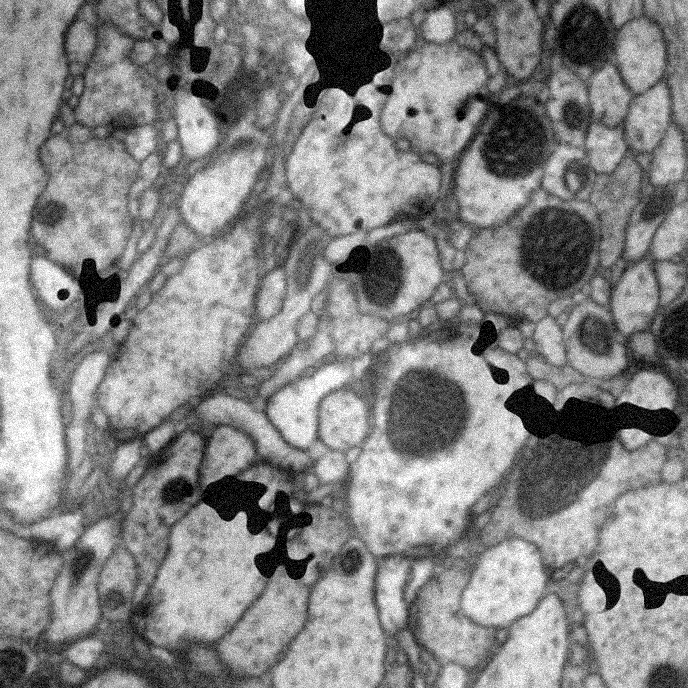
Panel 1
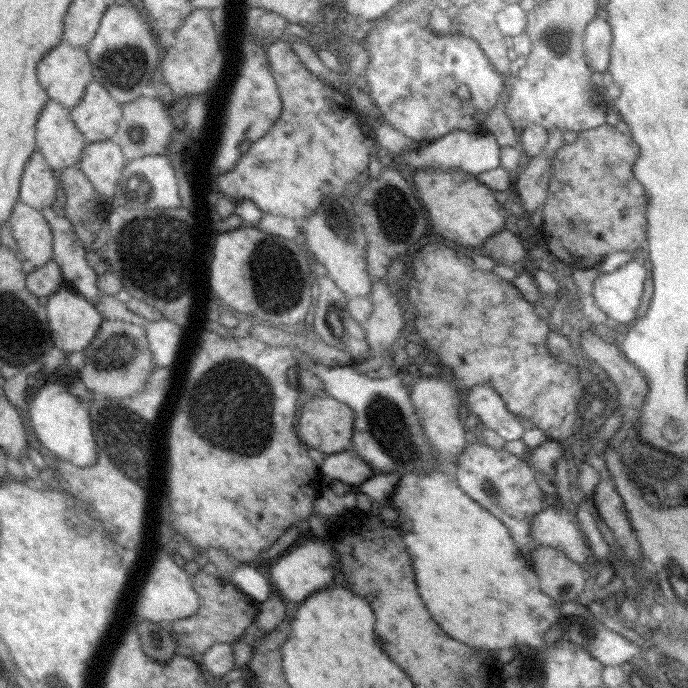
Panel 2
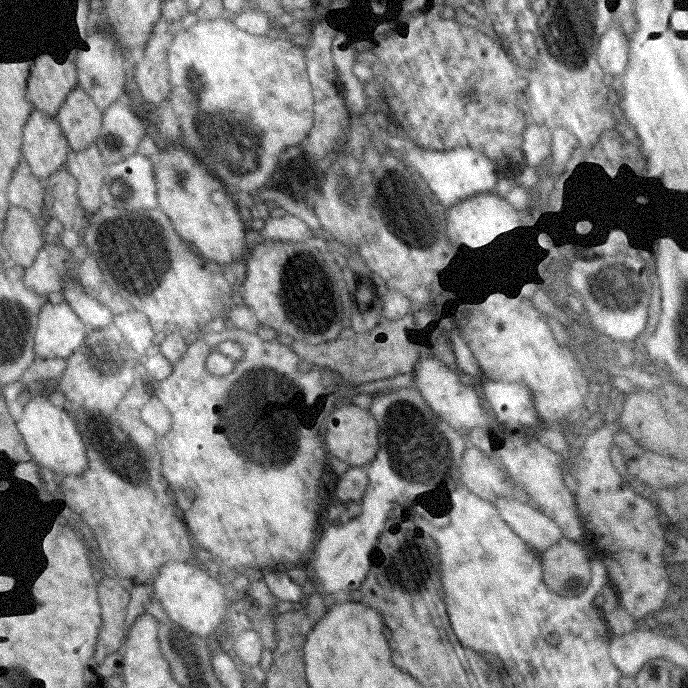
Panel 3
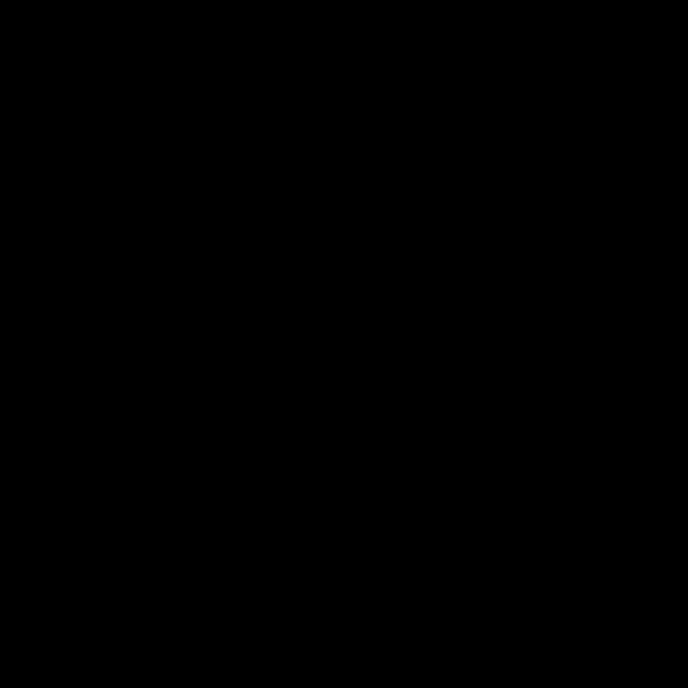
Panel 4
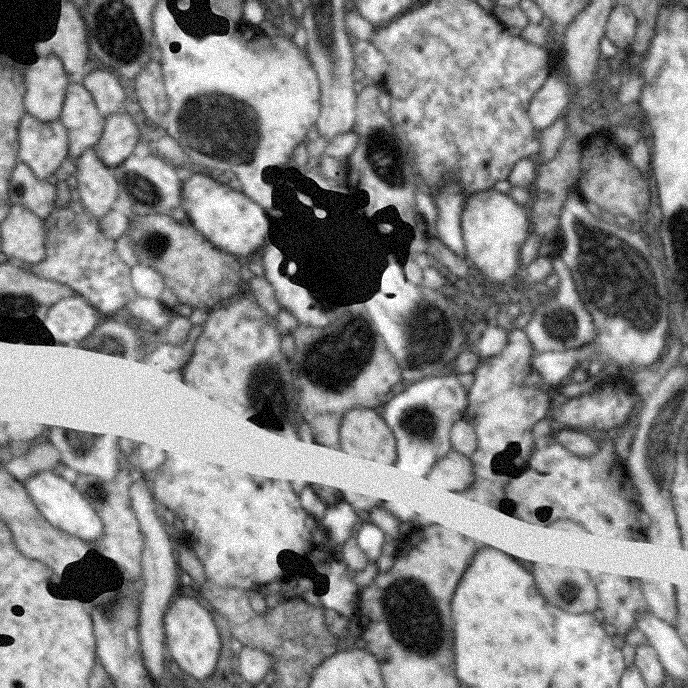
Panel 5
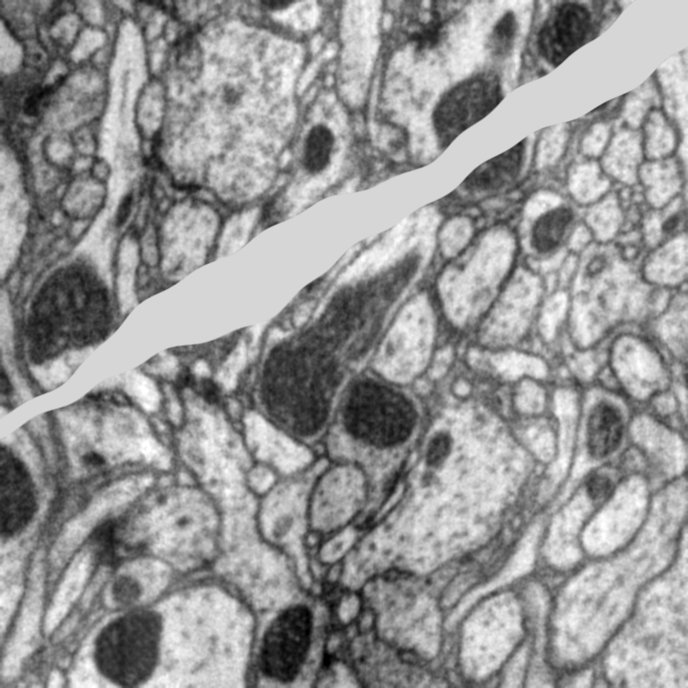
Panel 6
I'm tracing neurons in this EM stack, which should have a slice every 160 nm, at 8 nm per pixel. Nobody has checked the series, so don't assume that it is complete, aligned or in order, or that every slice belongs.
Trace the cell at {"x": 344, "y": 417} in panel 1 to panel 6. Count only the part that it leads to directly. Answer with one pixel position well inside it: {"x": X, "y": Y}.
{"x": 338, "y": 496}

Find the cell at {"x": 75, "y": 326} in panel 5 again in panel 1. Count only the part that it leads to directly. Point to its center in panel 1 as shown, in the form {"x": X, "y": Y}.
{"x": 634, "y": 300}

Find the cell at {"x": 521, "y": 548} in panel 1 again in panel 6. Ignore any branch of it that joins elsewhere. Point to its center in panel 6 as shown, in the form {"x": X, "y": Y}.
{"x": 492, "y": 629}

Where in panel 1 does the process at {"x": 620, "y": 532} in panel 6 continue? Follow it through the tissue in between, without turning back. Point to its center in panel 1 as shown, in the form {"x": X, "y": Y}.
{"x": 649, "y": 399}

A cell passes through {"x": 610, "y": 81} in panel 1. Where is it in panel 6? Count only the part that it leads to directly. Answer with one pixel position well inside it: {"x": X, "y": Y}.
{"x": 622, "y": 157}

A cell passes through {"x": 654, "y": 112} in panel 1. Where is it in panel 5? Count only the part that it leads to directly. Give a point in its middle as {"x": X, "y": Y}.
{"x": 45, "y": 146}

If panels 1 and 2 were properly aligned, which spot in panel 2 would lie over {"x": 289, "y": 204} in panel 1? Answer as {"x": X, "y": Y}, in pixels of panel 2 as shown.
{"x": 375, "y": 199}

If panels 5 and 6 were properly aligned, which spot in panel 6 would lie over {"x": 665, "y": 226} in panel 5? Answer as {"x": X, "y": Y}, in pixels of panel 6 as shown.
{"x": 21, "y": 237}

